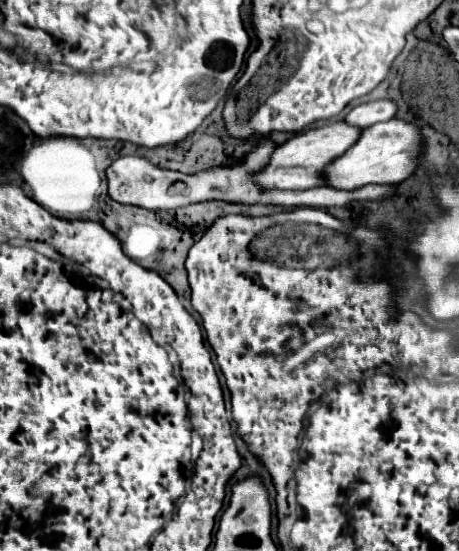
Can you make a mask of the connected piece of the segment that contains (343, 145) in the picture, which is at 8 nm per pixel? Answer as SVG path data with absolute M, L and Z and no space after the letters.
M343 121L299 133L299 135L291 137L289 141L285 141L283 145L279 145L271 153L269 163L253 177L253 181L263 191L271 191L271 189L283 189L283 191L289 189L289 191L293 191L293 189L317 187L317 185L323 183L323 179L321 179L323 167L327 163L331 163L335 157L341 157L359 139L359 135L361 135L361 129L351 127Z

